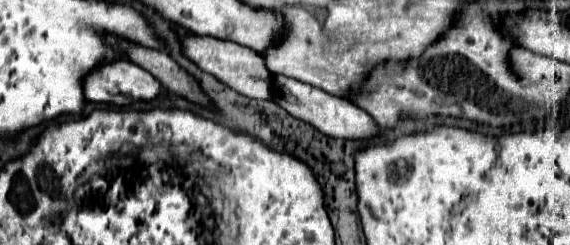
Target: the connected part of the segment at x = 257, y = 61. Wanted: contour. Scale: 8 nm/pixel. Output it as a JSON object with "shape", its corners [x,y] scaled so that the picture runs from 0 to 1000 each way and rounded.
{"shape":[[[321,139],[314,155],[314,171],[321,196],[321,220],[339,261],[346,261],[363,302],[377,310],[402,359],[416,367],[419,384],[430,384],[433,400],[475,408],[475,384],[479,384],[475,294],[465,278],[461,237],[451,212],[444,212],[440,196],[430,196],[412,171],[398,171],[398,163],[384,163],[384,155],[370,155],[370,147],[342,147],[342,139]]]}

